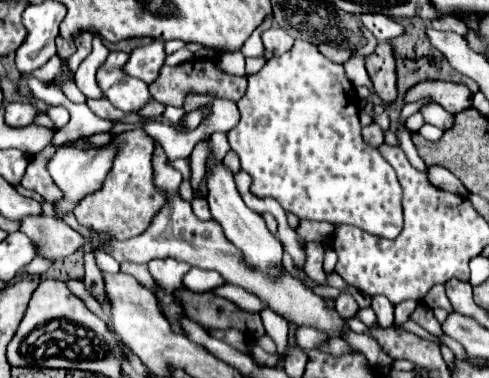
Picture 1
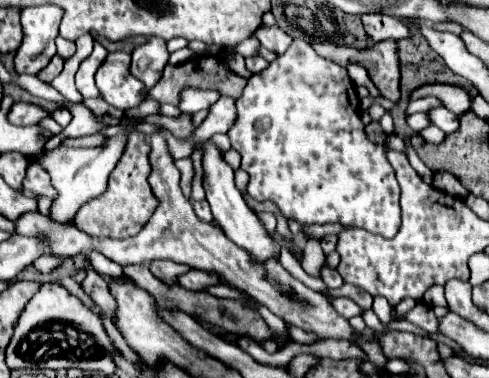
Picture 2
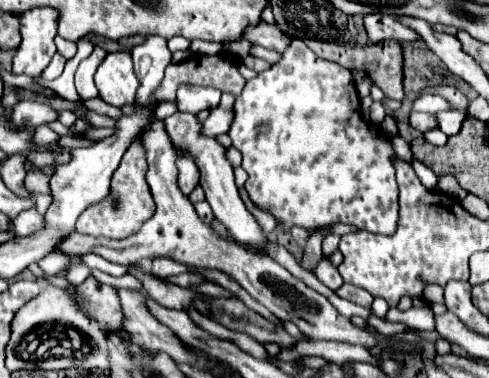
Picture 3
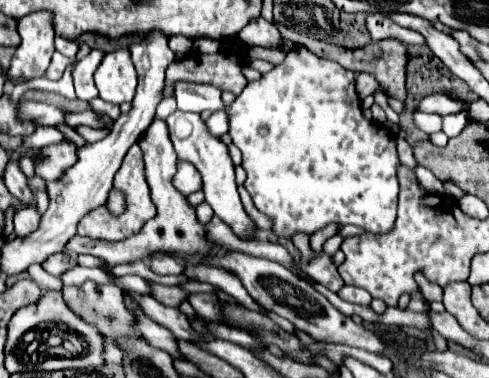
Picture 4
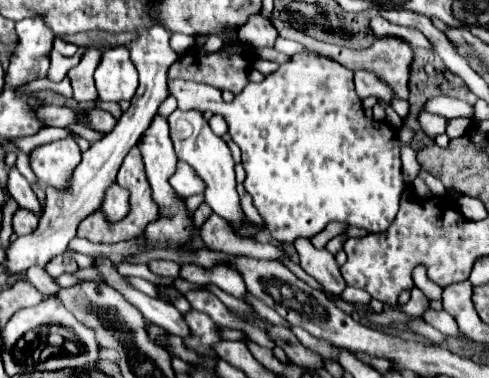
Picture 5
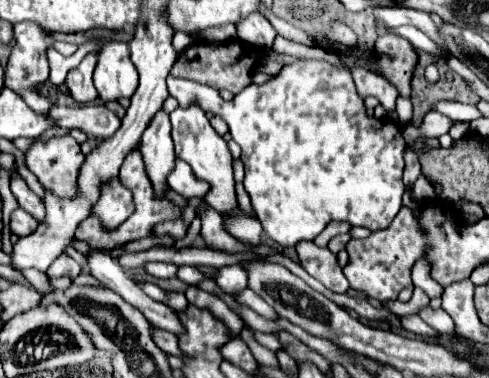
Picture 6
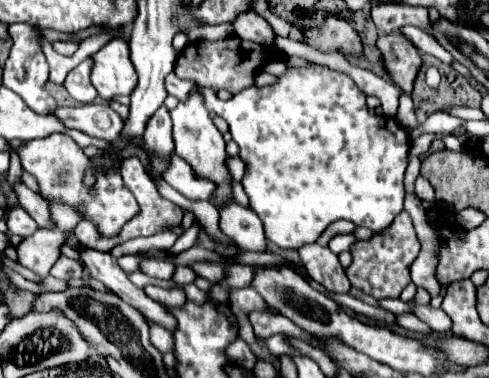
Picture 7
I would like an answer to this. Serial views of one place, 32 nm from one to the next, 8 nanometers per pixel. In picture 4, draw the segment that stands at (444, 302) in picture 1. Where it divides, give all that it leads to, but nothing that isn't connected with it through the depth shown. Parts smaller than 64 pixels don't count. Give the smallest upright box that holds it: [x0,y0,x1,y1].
[416,272,442,302]

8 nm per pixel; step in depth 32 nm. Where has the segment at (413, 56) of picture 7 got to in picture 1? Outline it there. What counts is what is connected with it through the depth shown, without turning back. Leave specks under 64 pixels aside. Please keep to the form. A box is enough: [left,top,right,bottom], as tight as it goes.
[364,42,398,102]

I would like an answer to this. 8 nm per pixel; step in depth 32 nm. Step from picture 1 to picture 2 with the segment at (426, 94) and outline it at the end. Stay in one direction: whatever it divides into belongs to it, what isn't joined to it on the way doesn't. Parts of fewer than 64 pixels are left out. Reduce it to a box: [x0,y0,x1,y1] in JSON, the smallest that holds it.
[412,84,470,114]

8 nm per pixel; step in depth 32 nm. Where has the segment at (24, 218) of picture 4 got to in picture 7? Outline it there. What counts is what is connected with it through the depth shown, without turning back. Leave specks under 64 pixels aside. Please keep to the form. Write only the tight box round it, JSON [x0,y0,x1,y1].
[6,206,34,236]

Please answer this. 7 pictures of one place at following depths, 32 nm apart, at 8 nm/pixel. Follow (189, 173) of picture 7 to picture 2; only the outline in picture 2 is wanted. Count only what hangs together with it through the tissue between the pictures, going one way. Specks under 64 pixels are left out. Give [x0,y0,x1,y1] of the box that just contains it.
[176,158,194,198]

